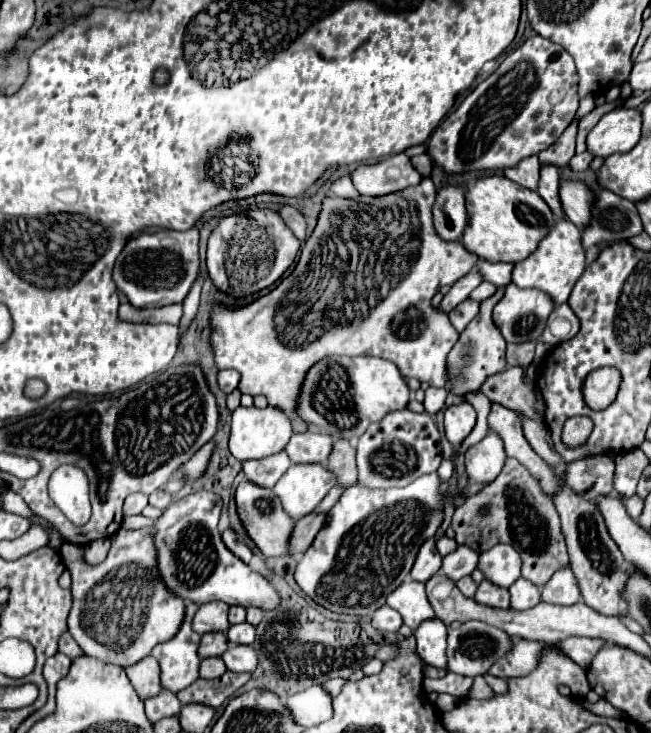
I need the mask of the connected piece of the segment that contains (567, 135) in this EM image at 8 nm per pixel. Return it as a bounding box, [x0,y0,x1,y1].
[540,119,578,167]

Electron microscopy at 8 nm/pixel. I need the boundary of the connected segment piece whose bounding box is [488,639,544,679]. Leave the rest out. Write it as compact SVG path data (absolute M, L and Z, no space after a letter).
M514 639L514 651L510 651L506 659L494 663L494 667L490 667L488 673L502 679L524 677L536 667L542 647L544 643L528 643L526 639Z

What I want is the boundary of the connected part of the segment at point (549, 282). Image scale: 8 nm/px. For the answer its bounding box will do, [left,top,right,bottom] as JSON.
[512,219,586,303]

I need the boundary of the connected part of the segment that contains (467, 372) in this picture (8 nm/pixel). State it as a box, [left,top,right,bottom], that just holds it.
[446,287,506,397]

